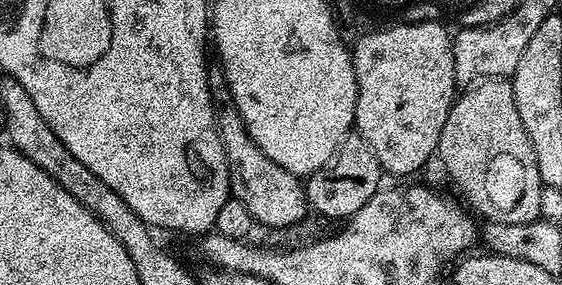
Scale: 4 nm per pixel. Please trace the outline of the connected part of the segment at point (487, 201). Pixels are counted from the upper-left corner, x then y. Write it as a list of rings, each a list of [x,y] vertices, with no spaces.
[[[484,79],[464,88],[456,96],[445,119],[445,127],[441,127],[437,161],[443,164],[452,183],[463,192],[464,199],[483,219],[518,225],[540,220],[541,191],[544,184],[537,171],[537,155],[533,151],[533,143],[529,143],[529,135],[525,131],[525,123],[521,123],[521,115],[517,115],[517,103],[510,80]]]

